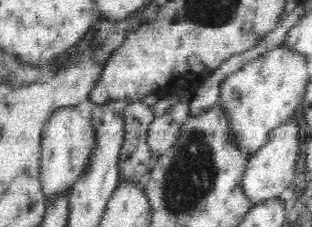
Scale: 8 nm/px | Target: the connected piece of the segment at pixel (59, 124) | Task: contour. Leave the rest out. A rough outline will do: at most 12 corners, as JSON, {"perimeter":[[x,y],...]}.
{"perimeter":[[75,107],[42,131],[40,184],[55,201],[85,173],[95,127]]}

